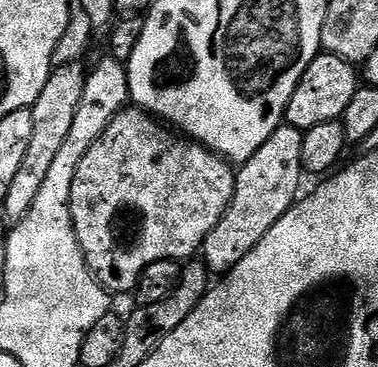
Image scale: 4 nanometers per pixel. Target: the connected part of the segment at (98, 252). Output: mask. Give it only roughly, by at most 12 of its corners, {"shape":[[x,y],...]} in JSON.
{"shape":[[136,107],[75,171],[85,265],[132,294],[200,250],[234,166]]}

